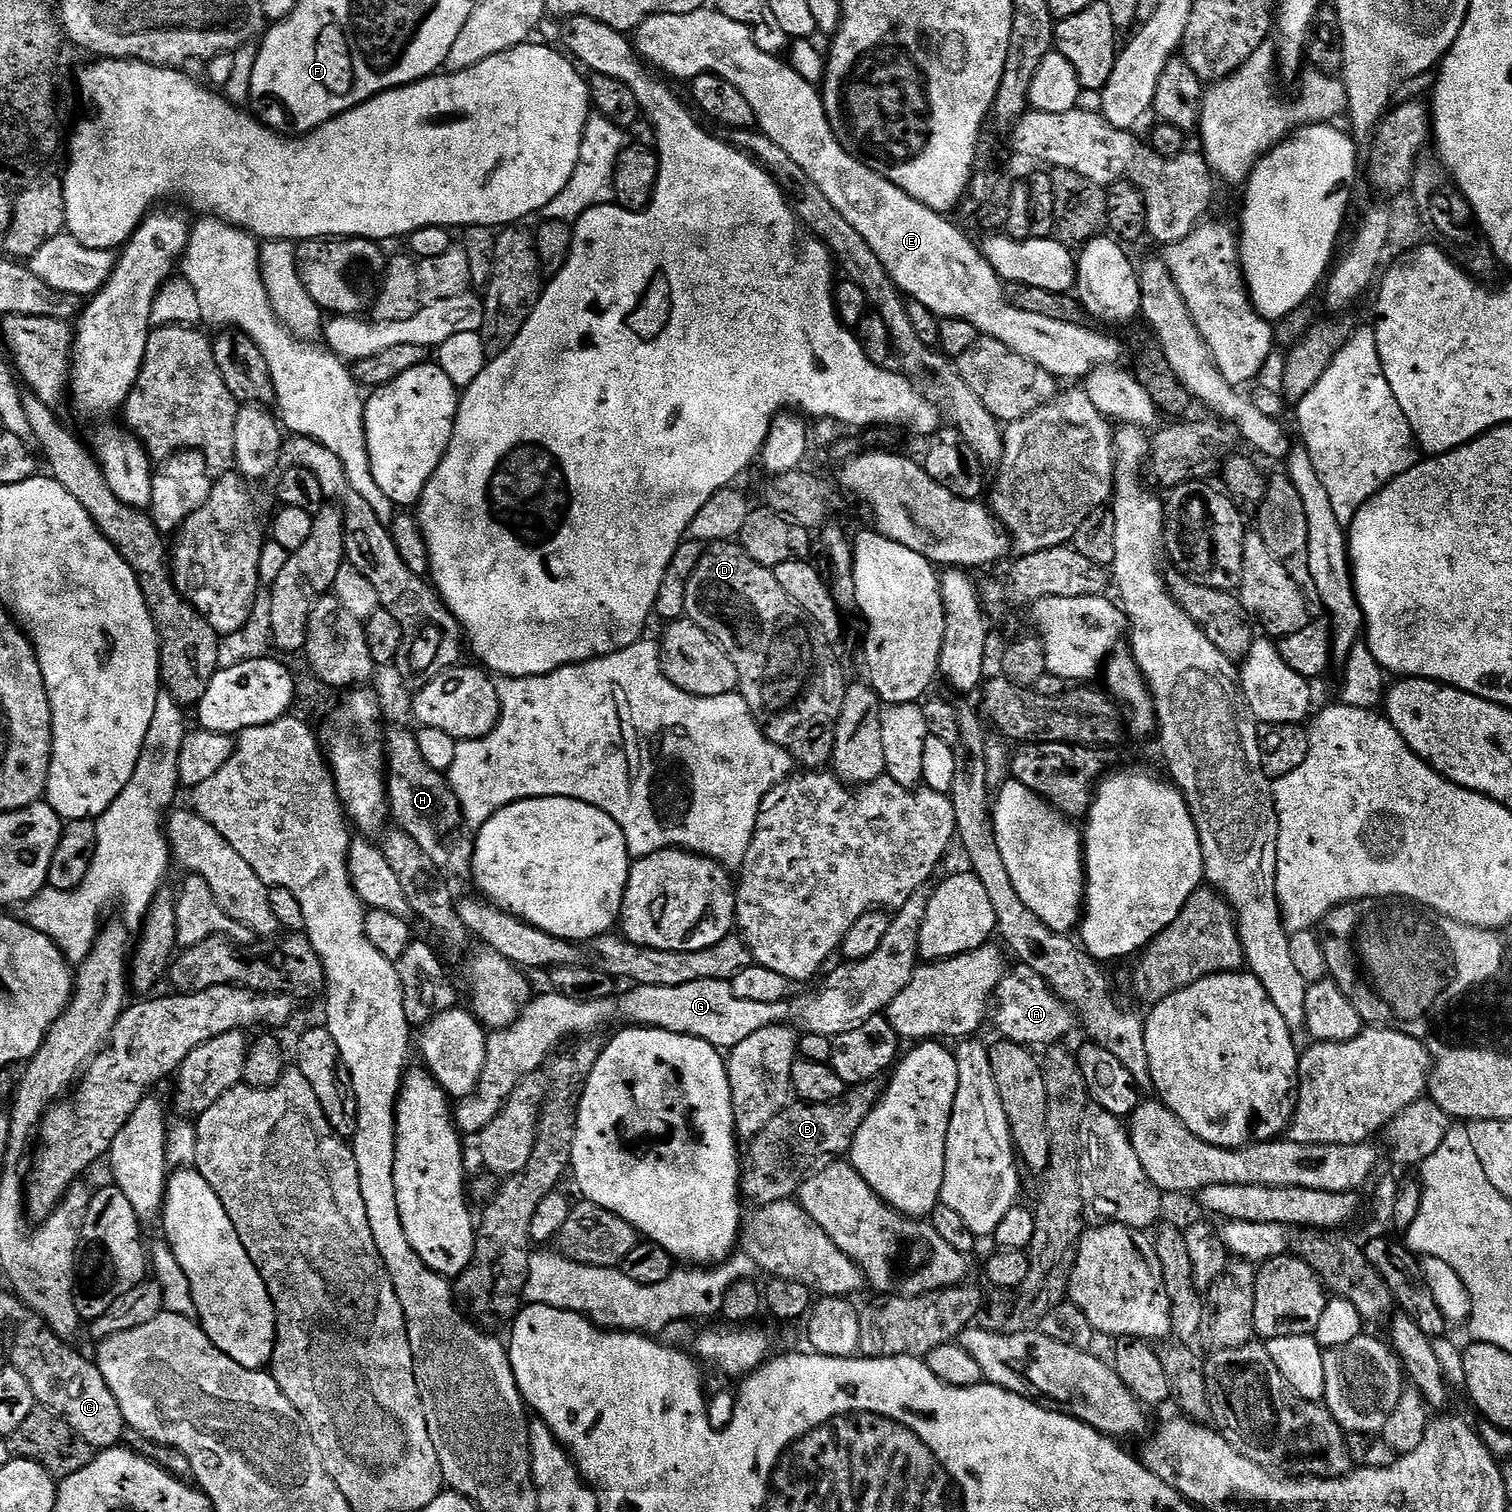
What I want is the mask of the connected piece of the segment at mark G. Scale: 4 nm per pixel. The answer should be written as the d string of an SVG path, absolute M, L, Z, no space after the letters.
M921 890L915 892L907 902L902 905L901 908L891 917L888 929L886 930L886 938L882 938L882 946L878 946L878 950L874 950L874 954L870 954L870 958L862 958L855 962L841 963L841 968L836 968L828 977L823 977L824 985L820 988L820 993L817 996L804 996L801 1000L789 999L787 1002L781 1002L778 1004L771 1004L770 1002L746 1002L746 998L737 998L732 989L731 983L727 980L699 980L698 982L685 982L682 986L642 986L637 984L629 987L629 992L621 991L619 995L607 996L601 1000L595 1000L594 1002L574 1002L574 998L562 998L562 994L553 992L551 990L545 991L545 996L540 994L533 995L532 999L528 1001L528 1005L522 1009L519 1018L514 1021L510 1026L505 1028L498 1028L489 1031L486 1036L486 1062L482 1066L482 1072L480 1074L480 1080L476 1084L475 1090L472 1095L461 1099L460 1105L455 1105L454 1108L454 1123L461 1133L465 1137L475 1137L483 1128L490 1126L490 1122L494 1120L496 1115L504 1109L504 1105L508 1103L510 1094L516 1087L522 1083L523 1080L529 1079L533 1074L539 1073L543 1069L546 1061L563 1045L565 1042L571 1041L573 1038L584 1038L589 1034L596 1034L599 1028L604 1028L607 1024L620 1024L616 1026L635 1026L637 1028L657 1028L658 1030L670 1030L674 1034L686 1034L687 1036L693 1036L698 1038L702 1042L710 1042L710 1046L721 1050L730 1050L734 1046L738 1046L738 1042L742 1042L746 1038L750 1038L750 1034L758 1034L758 1030L766 1030L766 1026L771 1024L789 1024L791 1027L799 1030L801 1033L810 1034L822 1034L823 1036L831 1036L833 1038L846 1034L846 1030L854 1030L858 1026L862 1026L862 1022L866 1022L870 1018L881 1015L889 1006L894 1002L894 998L898 998L898 994L902 994L902 990L906 990L906 986L910 982L910 978L915 974L918 967L918 953L920 947L918 946L918 934L922 930L922 918L926 916L926 906L928 905L929 893Z

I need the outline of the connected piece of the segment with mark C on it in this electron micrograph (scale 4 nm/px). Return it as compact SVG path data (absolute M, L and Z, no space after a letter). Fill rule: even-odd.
M43 1326L33 1332L20 1332L12 1340L11 1367L26 1374L37 1405L55 1412L78 1433L93 1450L115 1448L125 1439L126 1425L118 1400L106 1386L95 1359L79 1356L63 1336L55 1336Z

